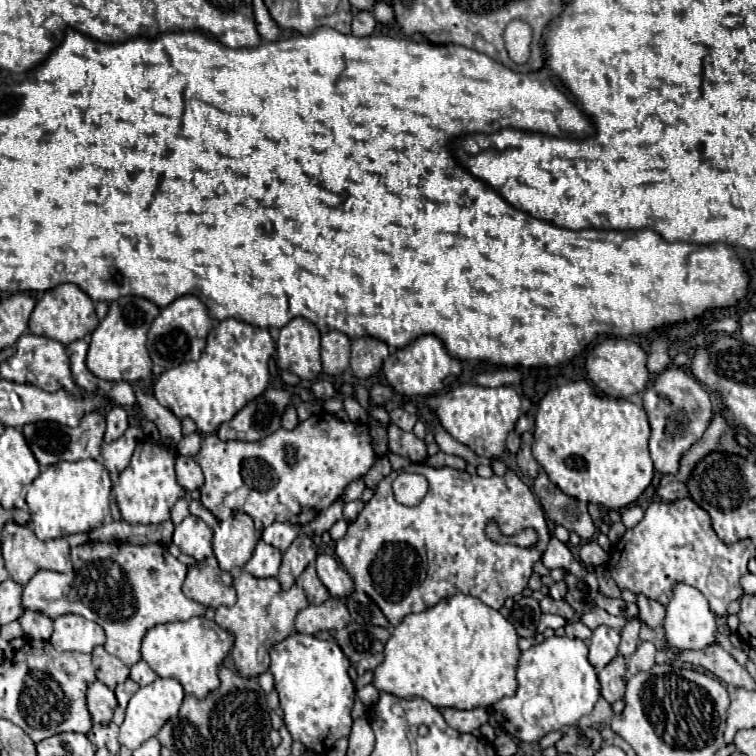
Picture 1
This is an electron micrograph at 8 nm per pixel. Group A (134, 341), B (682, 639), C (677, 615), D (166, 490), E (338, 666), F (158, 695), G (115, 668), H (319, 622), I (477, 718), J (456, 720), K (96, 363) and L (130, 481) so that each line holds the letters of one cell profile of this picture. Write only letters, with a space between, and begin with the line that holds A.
A K
B C
D L
E
F
G
H
I J

